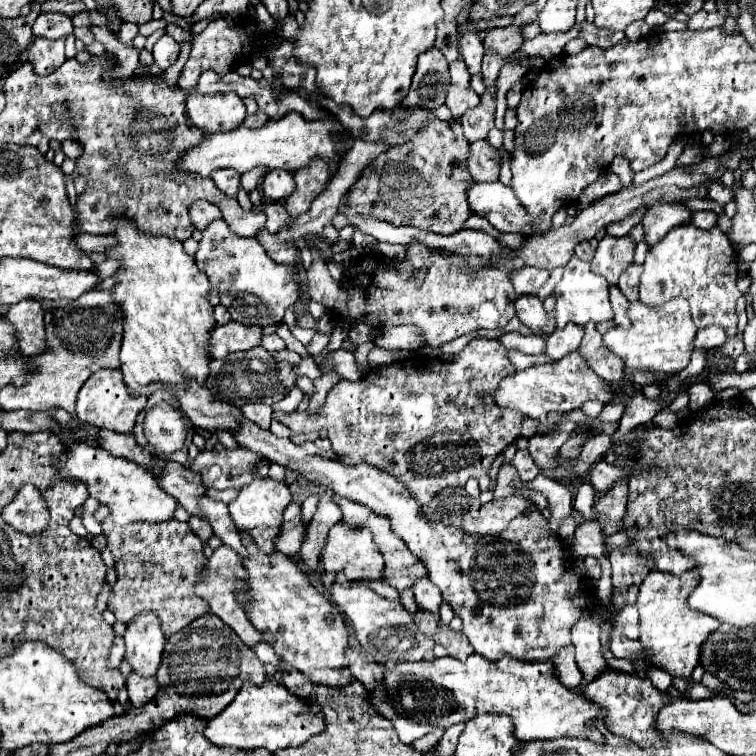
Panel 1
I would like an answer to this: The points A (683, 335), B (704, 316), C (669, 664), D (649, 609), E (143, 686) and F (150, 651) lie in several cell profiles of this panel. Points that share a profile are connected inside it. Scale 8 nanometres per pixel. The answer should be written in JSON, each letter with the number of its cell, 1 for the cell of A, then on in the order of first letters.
{"A":1,"B":2,"C":3,"D":3,"E":4,"F":5}

